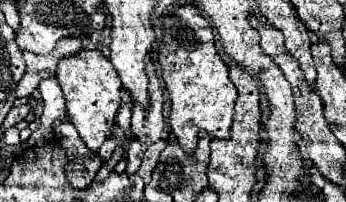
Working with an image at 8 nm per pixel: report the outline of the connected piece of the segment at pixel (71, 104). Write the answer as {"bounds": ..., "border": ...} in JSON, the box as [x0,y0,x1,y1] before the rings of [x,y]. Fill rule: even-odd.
{"bounds":[55,48,121,152],"border":[[[83,48],[77,54],[59,60],[55,76],[63,88],[67,114],[73,126],[77,128],[87,148],[91,148],[91,152],[97,152],[105,142],[105,138],[111,134],[117,110],[121,106],[121,96],[119,96],[121,82],[119,82],[119,76],[115,74],[113,64],[109,62],[109,58],[101,54],[99,48],[95,50]]]}

